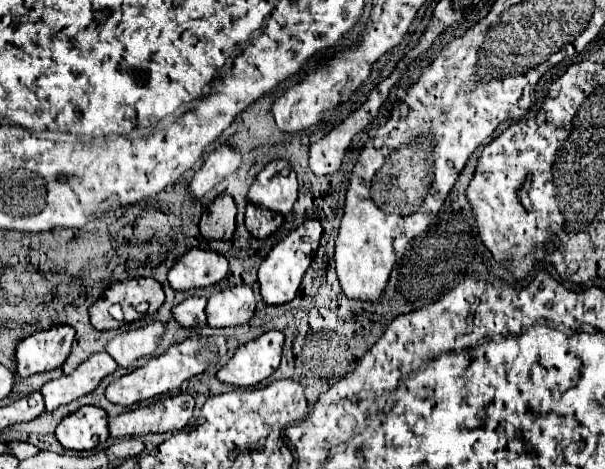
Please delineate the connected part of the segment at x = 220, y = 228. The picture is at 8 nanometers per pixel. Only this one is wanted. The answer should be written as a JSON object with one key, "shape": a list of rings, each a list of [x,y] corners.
{"shape":[[[229,194],[219,196],[201,216],[201,236],[207,240],[231,240],[235,234],[235,202]]]}

